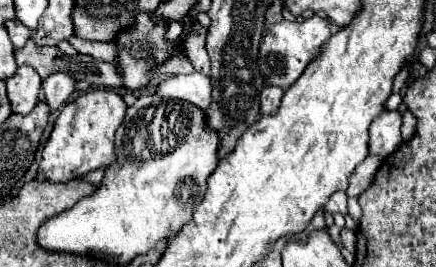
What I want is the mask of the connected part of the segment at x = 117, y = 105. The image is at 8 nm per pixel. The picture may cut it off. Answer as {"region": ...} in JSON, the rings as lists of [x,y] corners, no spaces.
{"region":[[[93,90],[81,94],[73,102],[65,104],[55,120],[53,132],[43,148],[39,170],[49,182],[69,182],[81,178],[97,168],[109,168],[115,162],[115,130],[123,122],[125,102],[115,90]]]}

